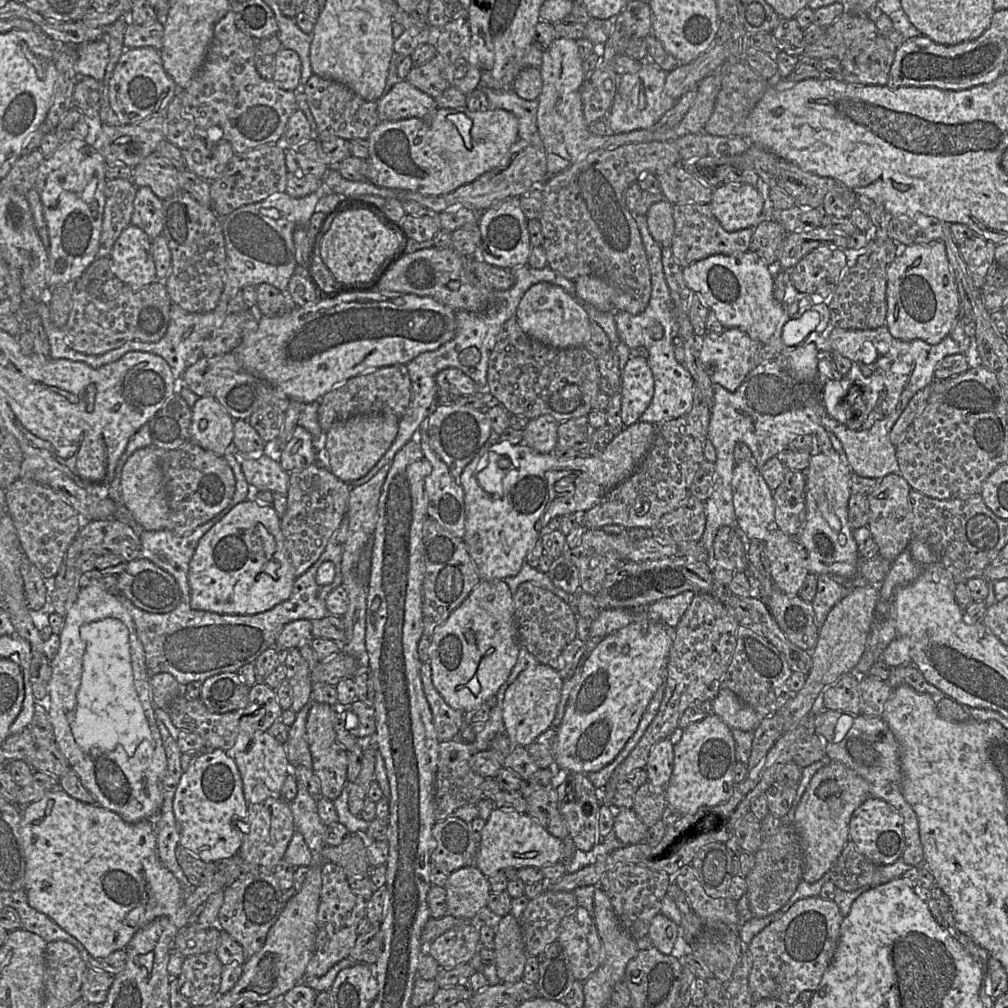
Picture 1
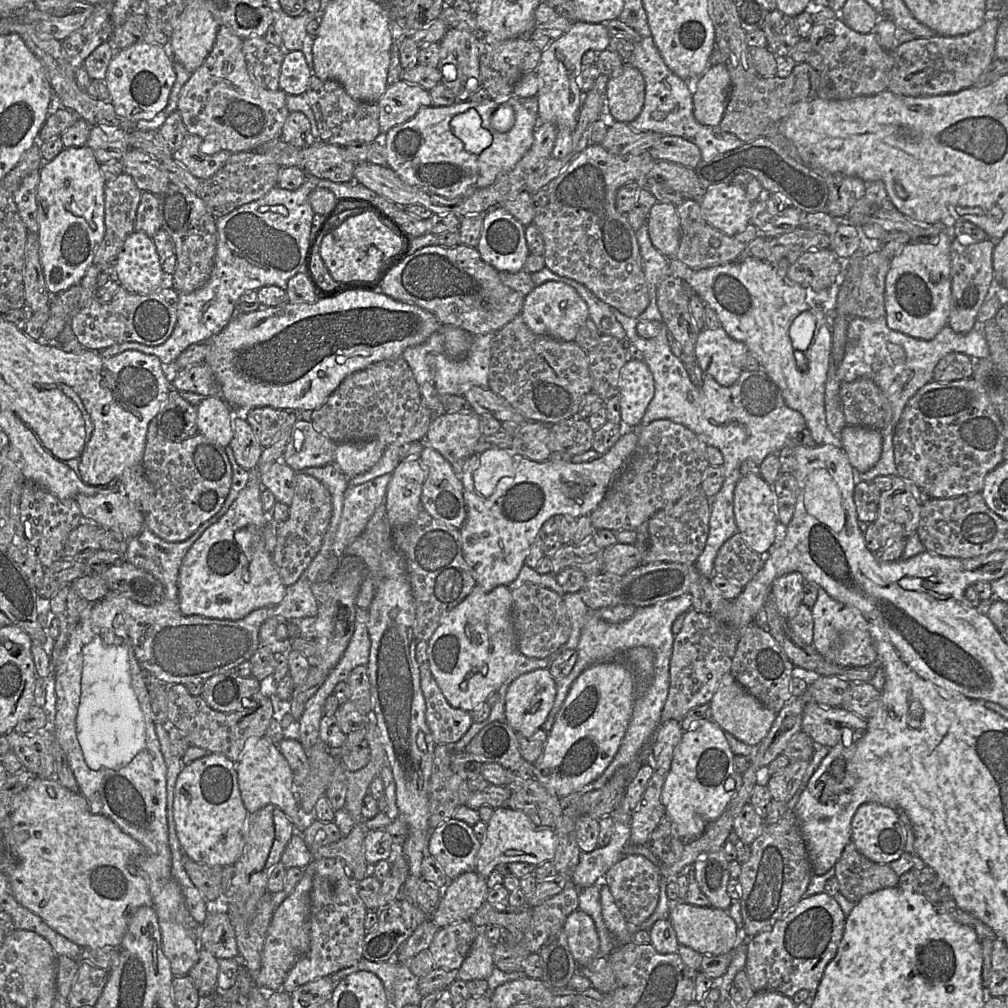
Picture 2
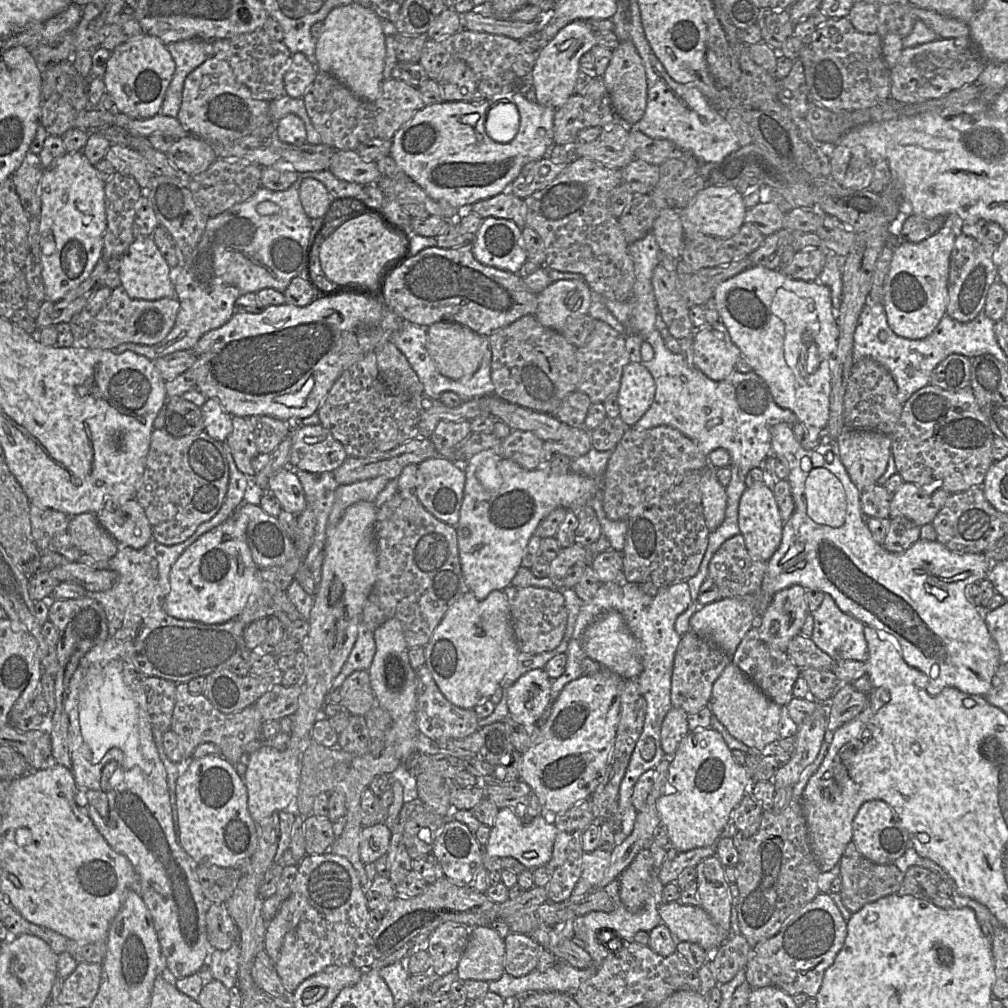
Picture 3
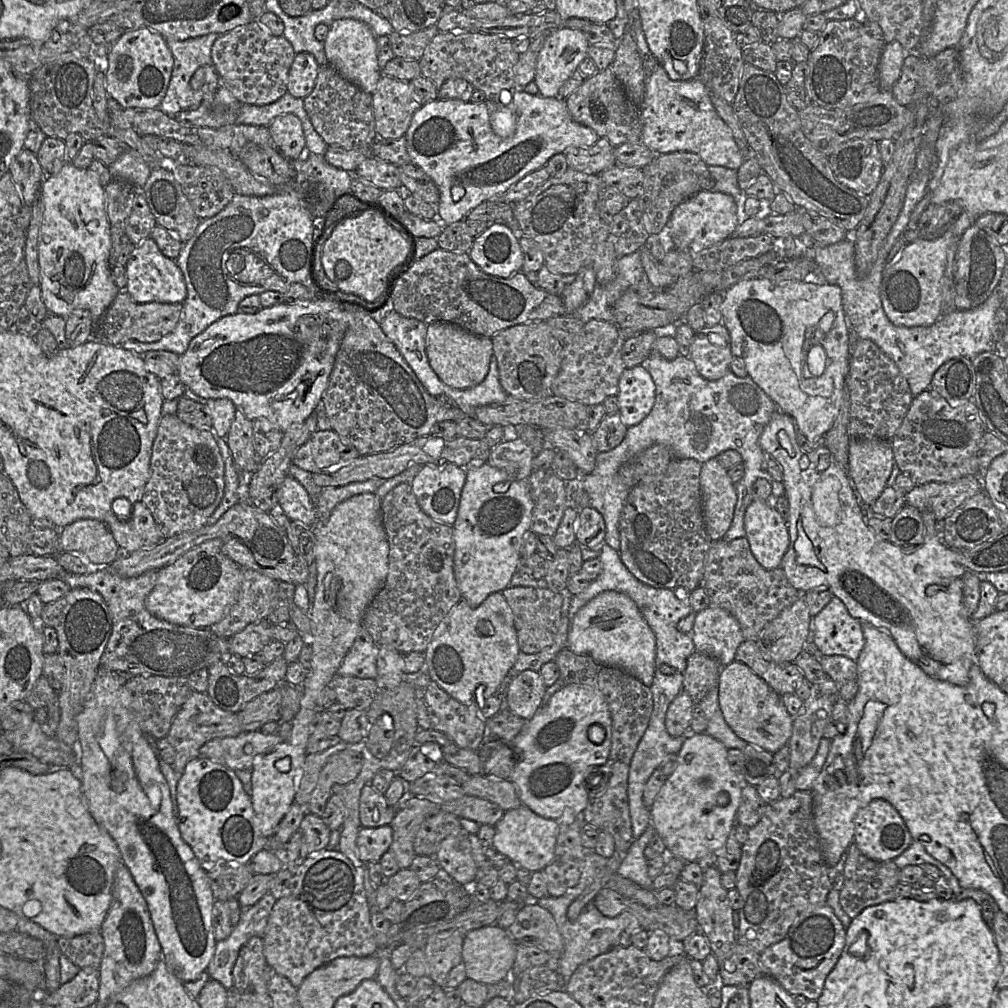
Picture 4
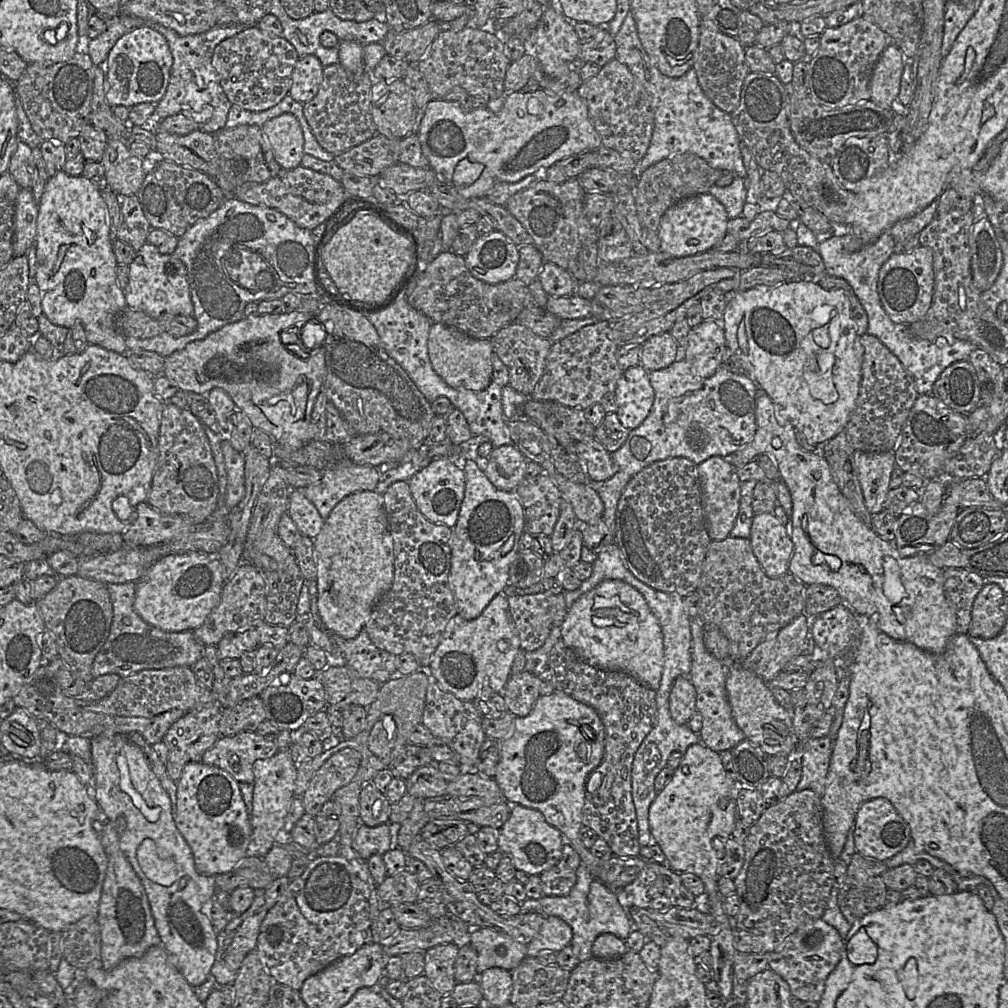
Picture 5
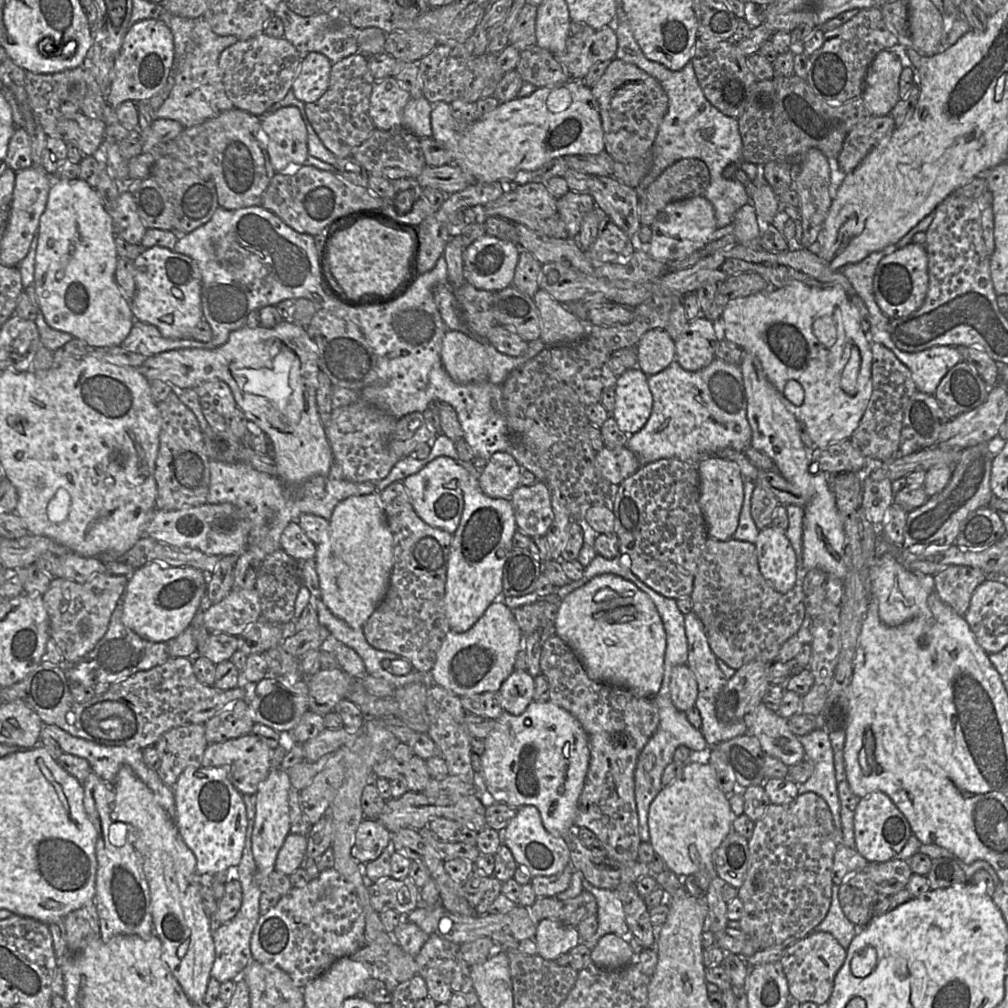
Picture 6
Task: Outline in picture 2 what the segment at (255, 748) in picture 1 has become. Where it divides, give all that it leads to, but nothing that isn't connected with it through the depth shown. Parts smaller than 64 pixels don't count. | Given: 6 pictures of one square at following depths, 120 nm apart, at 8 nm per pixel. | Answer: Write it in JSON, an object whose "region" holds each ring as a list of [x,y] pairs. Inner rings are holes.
{"region":[[[266,736],[258,738],[250,749],[241,756],[236,762],[236,771],[241,797],[249,813],[253,813],[268,804],[276,805],[293,823],[295,832],[299,833],[303,833],[316,819],[315,809],[309,814],[299,809],[292,792],[294,782],[289,763],[280,752],[278,744],[273,743]]]}

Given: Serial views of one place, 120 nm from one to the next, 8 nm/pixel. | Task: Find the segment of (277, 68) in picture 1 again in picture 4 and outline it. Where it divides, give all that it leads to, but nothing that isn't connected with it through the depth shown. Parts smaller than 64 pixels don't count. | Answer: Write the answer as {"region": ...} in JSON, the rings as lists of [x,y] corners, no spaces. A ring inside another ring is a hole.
{"region":[[[297,53],[291,65],[287,92],[296,98],[305,98],[314,89],[319,64],[311,53]]]}

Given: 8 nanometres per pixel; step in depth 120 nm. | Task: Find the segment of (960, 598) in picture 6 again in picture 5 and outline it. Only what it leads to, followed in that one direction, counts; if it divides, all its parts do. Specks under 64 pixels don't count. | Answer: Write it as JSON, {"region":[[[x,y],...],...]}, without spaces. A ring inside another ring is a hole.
{"region":[[[943,569],[944,593],[954,611],[957,633],[968,634],[972,605],[985,583],[985,578],[966,569]]]}

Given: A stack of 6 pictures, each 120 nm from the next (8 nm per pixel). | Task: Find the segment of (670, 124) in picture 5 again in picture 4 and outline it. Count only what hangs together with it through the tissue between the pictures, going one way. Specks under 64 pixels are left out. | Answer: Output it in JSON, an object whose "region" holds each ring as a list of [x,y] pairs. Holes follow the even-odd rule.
{"region":[[[637,8],[630,11],[630,29],[640,53],[644,71],[645,91],[640,106],[642,143],[656,155],[676,151],[697,154],[708,166],[710,176],[716,181],[711,191],[729,194],[736,201],[741,194],[737,170],[744,158],[731,129],[716,112],[709,91],[698,77],[687,81],[671,80],[668,77],[648,47]]]}

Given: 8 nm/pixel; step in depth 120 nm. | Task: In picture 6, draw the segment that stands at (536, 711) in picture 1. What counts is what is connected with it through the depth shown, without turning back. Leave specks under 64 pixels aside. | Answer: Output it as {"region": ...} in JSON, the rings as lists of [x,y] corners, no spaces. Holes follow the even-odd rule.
{"region":[[[514,670],[499,689],[501,706],[512,715],[521,715],[534,701],[534,693],[534,678],[526,670]]]}

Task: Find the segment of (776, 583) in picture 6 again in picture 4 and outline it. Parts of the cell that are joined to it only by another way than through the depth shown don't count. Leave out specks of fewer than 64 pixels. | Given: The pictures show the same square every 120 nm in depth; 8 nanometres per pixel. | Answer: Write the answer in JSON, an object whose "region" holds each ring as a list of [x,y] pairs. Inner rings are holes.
{"region":[[[754,500],[745,511],[744,526],[751,552],[759,564],[767,570],[781,567],[790,538],[786,521],[775,509],[773,501]]]}

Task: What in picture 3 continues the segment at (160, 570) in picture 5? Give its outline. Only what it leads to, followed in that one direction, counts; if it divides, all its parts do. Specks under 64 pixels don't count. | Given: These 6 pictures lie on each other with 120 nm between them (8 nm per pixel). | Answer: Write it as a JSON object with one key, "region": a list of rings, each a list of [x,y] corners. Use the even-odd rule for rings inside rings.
{"region":[[[236,509],[223,523],[201,535],[186,548],[173,564],[170,575],[170,591],[163,600],[163,610],[180,620],[197,621],[204,624],[222,624],[235,619],[247,606],[249,598],[259,592],[258,567],[252,559],[247,543],[248,517]]]}

